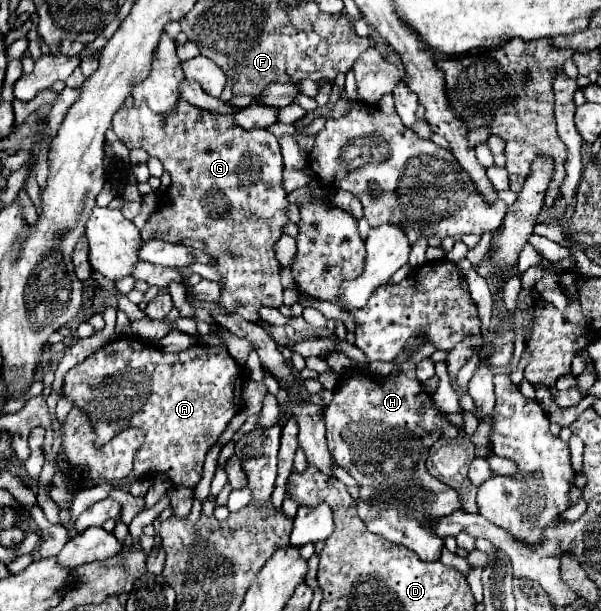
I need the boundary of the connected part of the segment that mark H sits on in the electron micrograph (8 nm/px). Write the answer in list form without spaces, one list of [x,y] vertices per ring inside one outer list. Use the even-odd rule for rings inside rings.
[[[402,363],[396,377],[372,377],[368,373],[344,375],[338,381],[340,387],[334,391],[332,403],[324,407],[326,439],[336,463],[346,469],[358,483],[360,497],[356,509],[368,531],[378,533],[388,541],[398,541],[400,545],[412,549],[422,561],[440,561],[444,537],[436,535],[426,519],[454,513],[462,509],[462,503],[456,489],[438,481],[426,469],[426,455],[430,445],[442,437],[444,427],[450,427],[450,423],[442,419],[442,413],[436,409],[422,383],[414,377],[414,367],[414,363]]]

